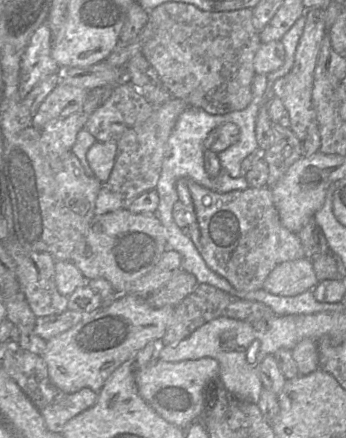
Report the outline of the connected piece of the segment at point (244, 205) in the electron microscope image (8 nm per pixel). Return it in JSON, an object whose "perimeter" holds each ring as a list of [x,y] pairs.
{"perimeter":[[[183,177],[177,180],[176,190],[178,201],[193,204],[195,212],[195,221],[183,230],[193,241],[207,266],[227,279],[238,291],[262,289],[265,279],[278,264],[305,257],[298,235],[281,223],[271,188],[248,187],[245,190],[218,193]]]}

